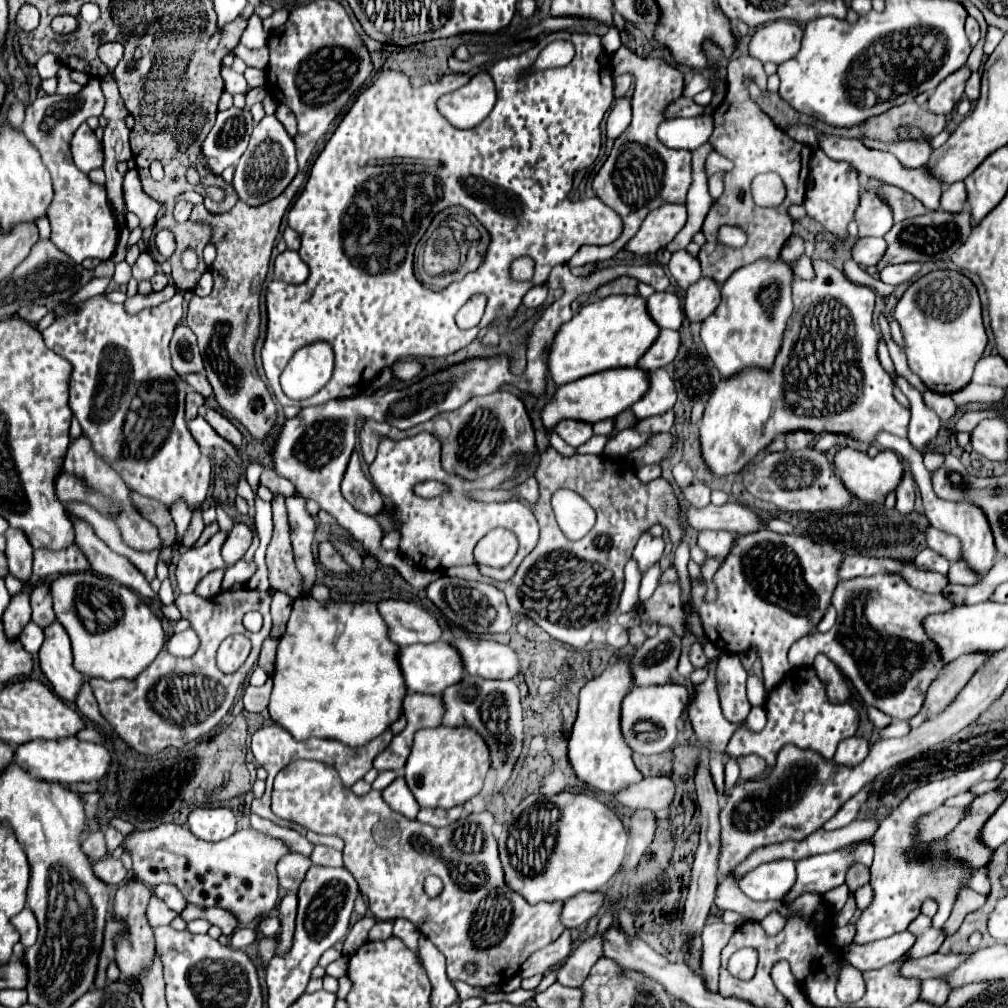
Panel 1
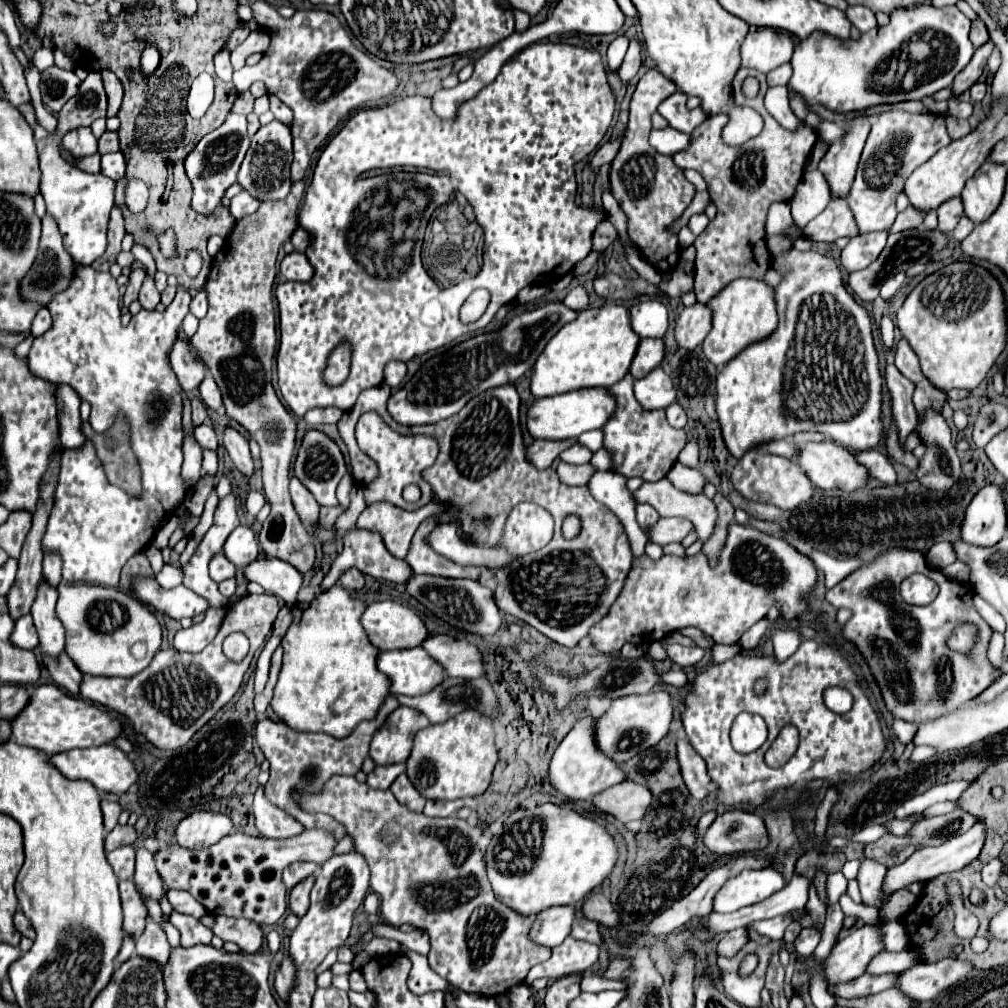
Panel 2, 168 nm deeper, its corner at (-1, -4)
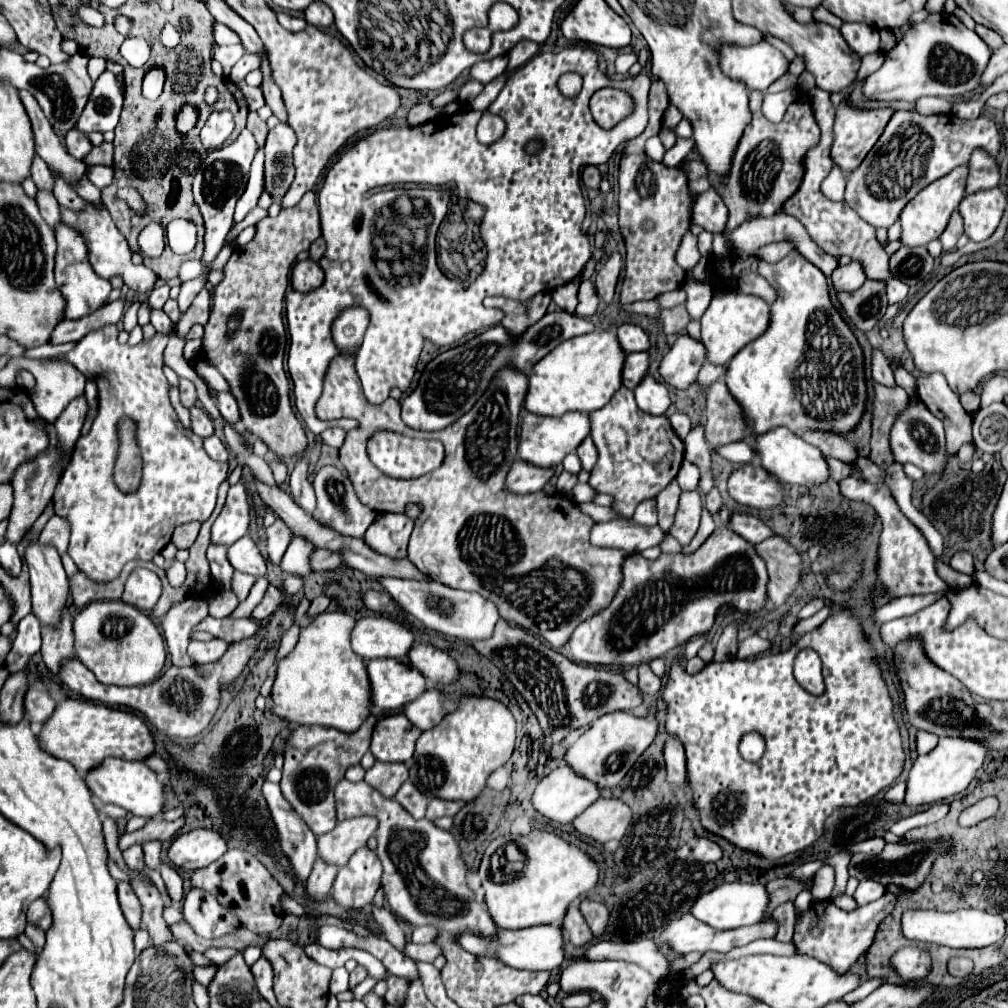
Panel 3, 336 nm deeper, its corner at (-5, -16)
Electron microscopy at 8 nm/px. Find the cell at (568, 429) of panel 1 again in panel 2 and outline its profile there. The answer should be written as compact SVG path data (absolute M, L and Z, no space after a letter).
M577 438L571 440L535 440L531 446L527 446L527 456L537 468L549 468L557 456L577 444Z

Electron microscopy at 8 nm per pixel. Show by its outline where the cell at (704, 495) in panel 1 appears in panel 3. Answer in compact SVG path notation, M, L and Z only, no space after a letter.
M683 460L681 470L677 474L677 482L679 482L681 490L697 490L697 486L699 486L699 468L695 464L691 464L689 460Z

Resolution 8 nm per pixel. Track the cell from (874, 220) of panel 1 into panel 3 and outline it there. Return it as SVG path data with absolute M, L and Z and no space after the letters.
M899 110L861 166L847 176L845 202L871 226L889 228L913 196L951 170L967 166L971 152L977 148L993 158L997 158L1001 150L999 126L987 116L961 120L955 114L923 116L917 110Z

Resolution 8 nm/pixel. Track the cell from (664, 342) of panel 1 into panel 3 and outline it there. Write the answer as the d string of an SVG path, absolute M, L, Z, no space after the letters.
M647 352L627 354L625 364L623 364L623 372L621 372L623 386L633 390L643 380L643 376L647 374L647 366L649 366L649 354Z

